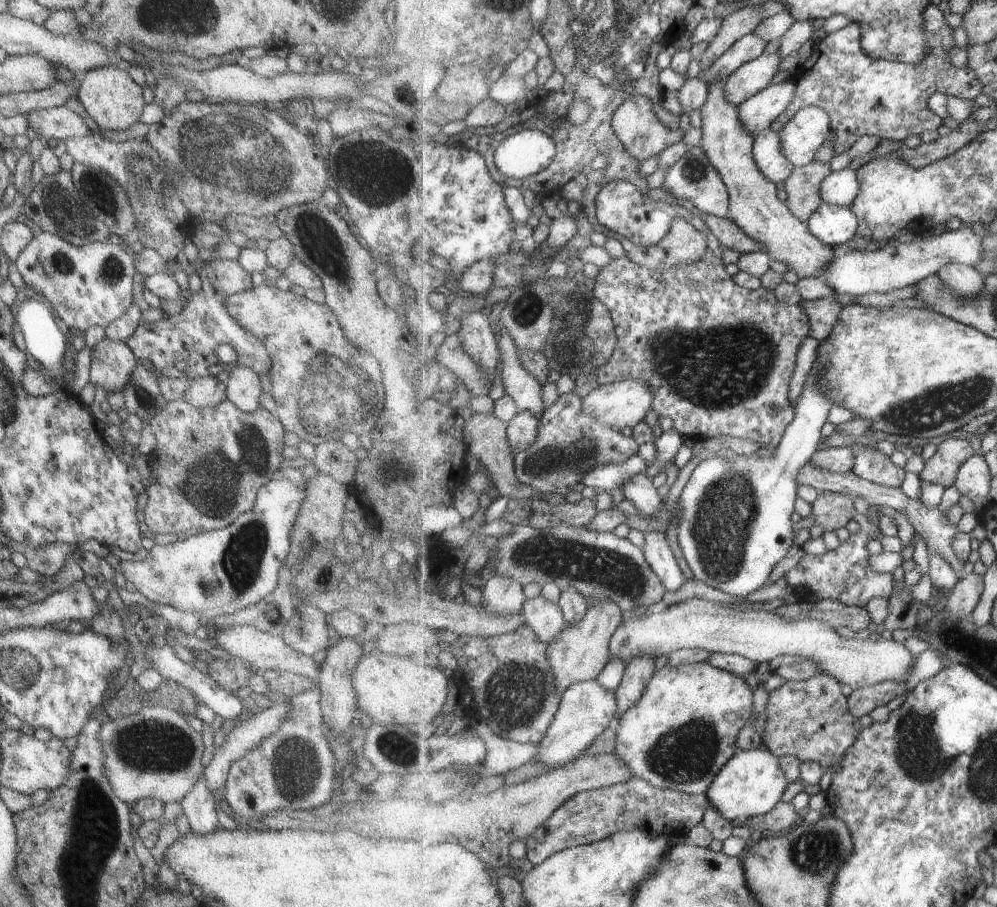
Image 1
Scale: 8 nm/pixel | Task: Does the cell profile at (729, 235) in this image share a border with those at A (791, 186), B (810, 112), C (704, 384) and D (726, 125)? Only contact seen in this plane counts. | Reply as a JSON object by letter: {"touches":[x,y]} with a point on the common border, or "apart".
{"A":"apart","B":"apart","C":{"touches":[719,240]},"D":{"touches":[747,233]}}

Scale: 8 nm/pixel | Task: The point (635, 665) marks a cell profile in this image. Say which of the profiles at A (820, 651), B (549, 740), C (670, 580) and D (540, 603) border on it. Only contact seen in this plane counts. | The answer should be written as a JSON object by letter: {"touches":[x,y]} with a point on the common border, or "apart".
{"A":{"touches":[638,653]},"B":{"touches":[617,703]},"C":"apart","D":"apart"}

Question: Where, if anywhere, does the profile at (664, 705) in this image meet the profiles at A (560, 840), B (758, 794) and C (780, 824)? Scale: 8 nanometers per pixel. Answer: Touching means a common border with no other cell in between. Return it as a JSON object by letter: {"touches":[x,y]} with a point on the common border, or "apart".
{"A":{"touches":[667,789]},"B":{"touches":[719,771]},"C":"apart"}

